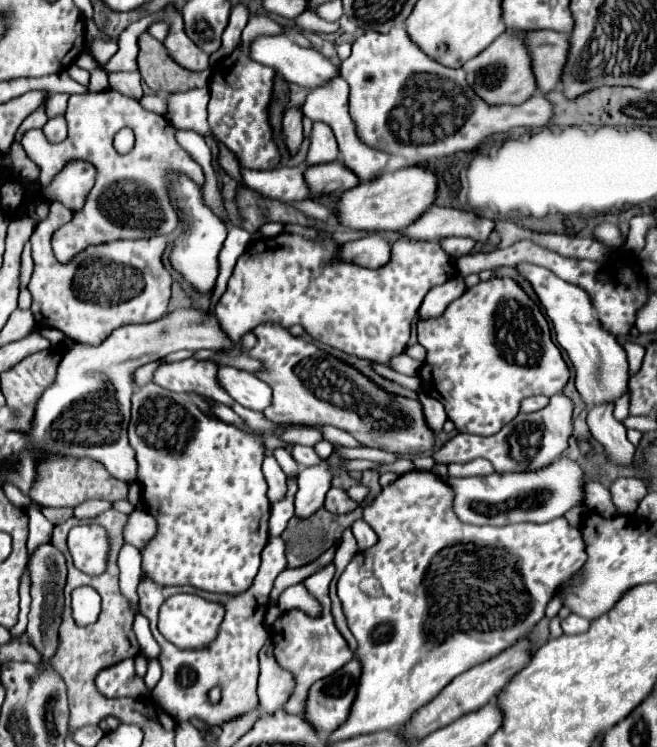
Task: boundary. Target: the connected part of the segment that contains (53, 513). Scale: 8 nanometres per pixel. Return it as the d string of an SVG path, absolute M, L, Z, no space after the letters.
M43 508L43 514L49 520L53 520L53 524L59 524L59 522L71 518L73 516L73 510L71 508Z

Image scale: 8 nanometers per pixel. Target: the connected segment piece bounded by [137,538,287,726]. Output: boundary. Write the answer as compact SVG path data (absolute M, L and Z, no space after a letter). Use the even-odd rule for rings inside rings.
M269 538L267 546L261 552L261 566L259 566L259 572L257 572L253 584L237 596L213 596L211 592L193 588L193 586L163 588L163 586L153 584L151 580L141 578L141 584L137 588L139 598L141 598L139 606L141 606L141 614L145 618L149 618L149 622L151 622L153 638L161 646L159 662L163 668L163 676L161 676L159 684L153 688L151 698L165 712L169 712L177 722L199 718L207 726L215 726L215 724L223 724L225 720L231 720L235 716L241 716L259 704L259 698L257 698L257 678L259 678L257 654L267 642L267 630L263 626L263 618L267 612L267 602L269 602L269 592L273 588L273 580L277 578L277 574L285 566L287 566L287 562L285 562L283 540L281 538ZM179 592L199 594L201 598L207 598L211 602L221 602L227 608L225 628L219 630L219 640L209 644L205 650L179 650L177 646L167 642L157 630L157 614L159 614L161 604L169 596L179 594ZM215 686L221 686L221 690L223 690L221 700L217 704L213 704L207 696L209 690Z

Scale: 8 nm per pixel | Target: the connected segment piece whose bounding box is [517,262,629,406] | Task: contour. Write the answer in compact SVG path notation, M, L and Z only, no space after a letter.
M525 262L519 264L517 268L533 284L547 316L553 322L557 344L567 352L575 368L575 388L581 394L581 400L587 406L617 402L627 392L627 380L629 380L627 354L619 344L617 336L613 336L609 330L605 330L603 324L599 324L593 312L593 300L589 300L589 292L585 292L581 286L561 280L547 268Z

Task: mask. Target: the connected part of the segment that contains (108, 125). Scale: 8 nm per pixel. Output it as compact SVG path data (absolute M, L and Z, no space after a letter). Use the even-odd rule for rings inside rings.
M109 88L95 94L73 94L65 118L69 136L59 144L49 144L41 130L27 130L21 138L27 156L41 170L41 184L49 184L51 178L73 158L89 160L97 168L95 186L89 192L83 210L53 234L53 252L57 260L69 262L75 252L91 244L171 234L177 228L177 212L167 196L167 182L163 180L165 172L185 172L201 186L205 180L201 166L175 142L175 128L171 122L161 114L145 110L137 100ZM125 126L135 132L135 146L131 152L119 154L113 148L113 136Z

